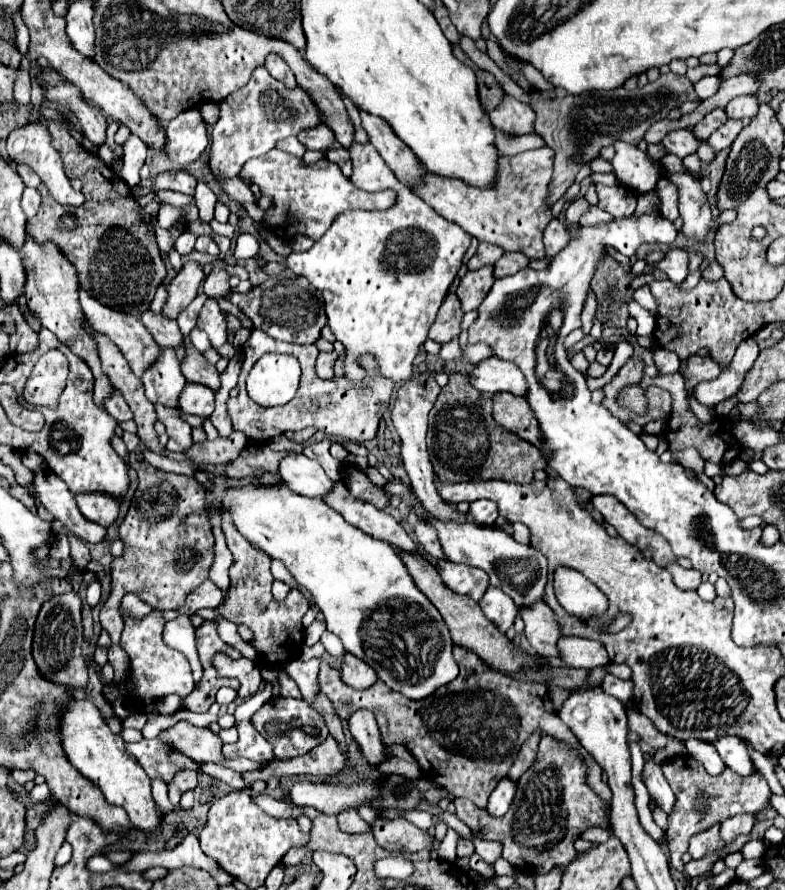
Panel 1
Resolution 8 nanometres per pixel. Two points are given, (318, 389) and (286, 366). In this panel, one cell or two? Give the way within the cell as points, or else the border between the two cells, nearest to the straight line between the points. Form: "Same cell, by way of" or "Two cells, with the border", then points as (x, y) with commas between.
Two cells, with the border (248, 392), (248, 396), (260, 406), (272, 407), (284, 405), (292, 401), (292, 398), (298, 393), (301, 383), (301, 369), (296, 354), (282, 353)

